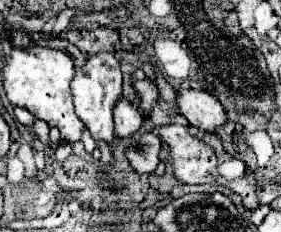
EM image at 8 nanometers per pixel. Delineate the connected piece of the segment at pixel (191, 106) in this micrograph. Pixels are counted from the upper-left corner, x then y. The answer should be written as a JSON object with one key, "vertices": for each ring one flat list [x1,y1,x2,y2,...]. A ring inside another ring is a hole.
{"vertices":[[187,89,179,93,177,105,181,115,201,131,213,133,227,123,227,111,213,93]]}

